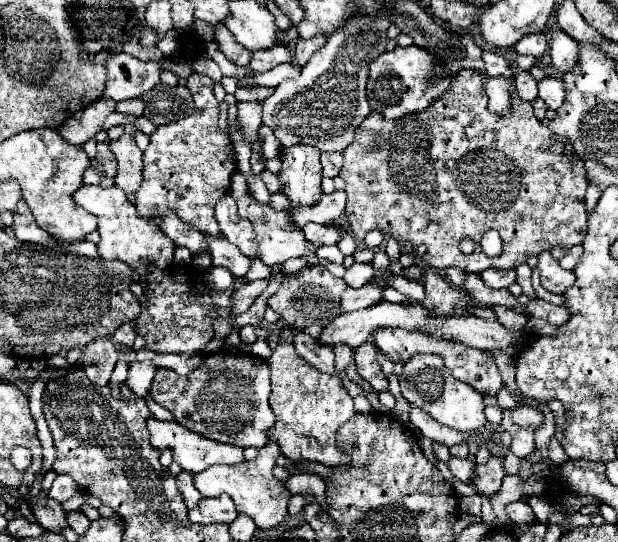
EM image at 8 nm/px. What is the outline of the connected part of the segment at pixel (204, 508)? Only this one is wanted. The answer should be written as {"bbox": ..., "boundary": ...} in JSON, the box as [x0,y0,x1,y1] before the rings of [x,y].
{"bbox":[189,496,237,524],"boundary":[[[229,496],[203,498],[197,508],[189,510],[189,520],[195,524],[215,524],[215,522],[233,522],[237,516],[235,504]]]}

